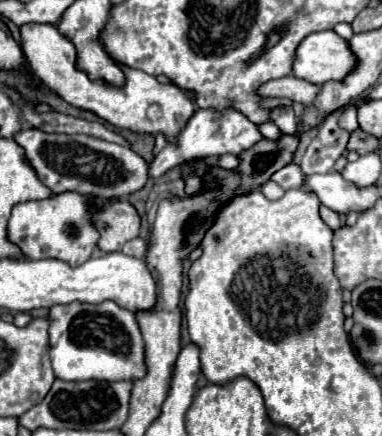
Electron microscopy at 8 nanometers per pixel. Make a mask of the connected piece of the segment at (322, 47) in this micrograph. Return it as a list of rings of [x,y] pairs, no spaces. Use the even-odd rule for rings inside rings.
[[[323,30],[303,38],[295,50],[291,74],[311,84],[323,84],[327,80],[343,80],[353,66],[355,56],[347,40],[333,30]]]

